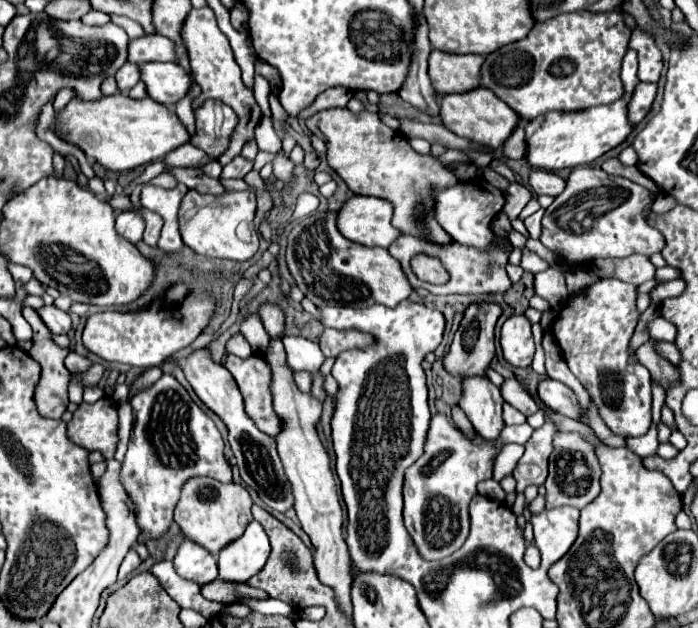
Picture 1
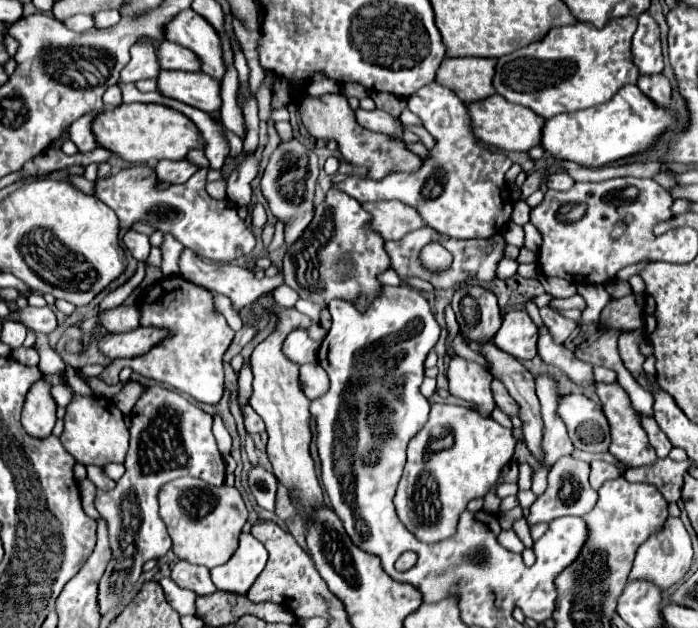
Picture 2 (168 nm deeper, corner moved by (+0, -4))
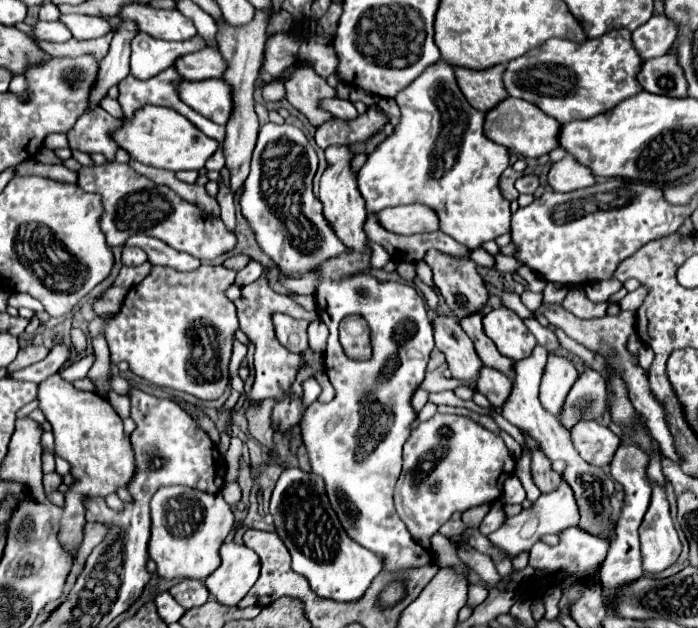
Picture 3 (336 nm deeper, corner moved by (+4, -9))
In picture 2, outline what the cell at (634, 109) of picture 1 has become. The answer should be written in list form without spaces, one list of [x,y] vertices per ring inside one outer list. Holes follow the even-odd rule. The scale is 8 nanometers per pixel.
[[[664,73],[640,75],[638,77],[638,87],[642,89],[642,93],[646,93],[658,105],[668,105],[670,99],[672,99],[672,83]]]

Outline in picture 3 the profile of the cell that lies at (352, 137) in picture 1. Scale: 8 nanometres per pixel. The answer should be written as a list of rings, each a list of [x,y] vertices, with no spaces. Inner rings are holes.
[[[298,64],[286,82],[286,100],[300,114],[304,114],[314,128],[332,118],[332,114],[320,106],[326,98],[336,98],[336,90],[330,88],[326,80],[320,78],[308,64]]]

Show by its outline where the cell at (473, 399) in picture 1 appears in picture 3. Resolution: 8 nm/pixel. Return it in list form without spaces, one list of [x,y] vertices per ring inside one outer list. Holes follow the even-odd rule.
[[[436,316],[434,340],[436,340],[436,348],[440,348],[448,360],[452,378],[464,382],[478,380],[482,362],[478,360],[472,340],[466,336],[466,332],[460,328],[460,324],[454,318]]]

